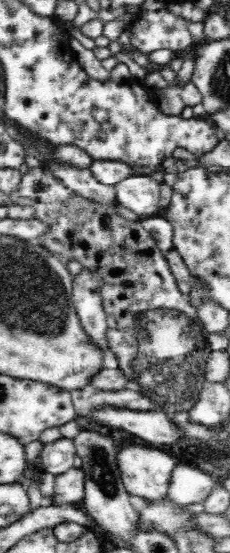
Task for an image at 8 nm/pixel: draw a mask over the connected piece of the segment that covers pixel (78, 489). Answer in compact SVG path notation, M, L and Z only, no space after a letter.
M70 468L67 472L56 475L54 495L50 504L73 505L84 497L84 472L81 468Z

